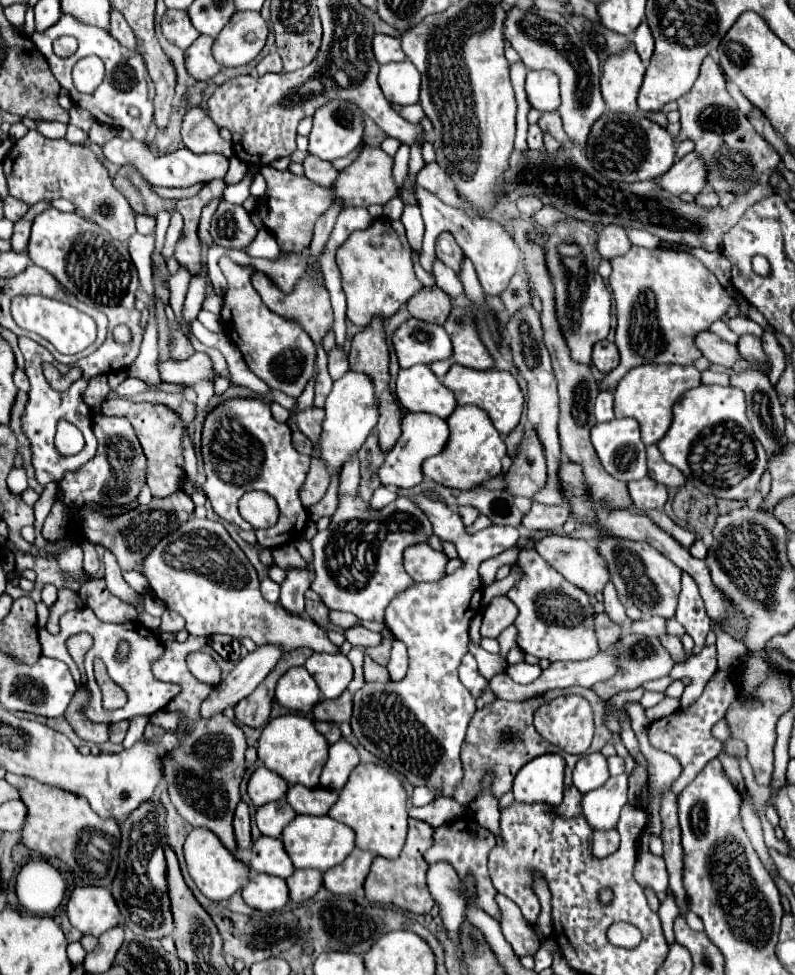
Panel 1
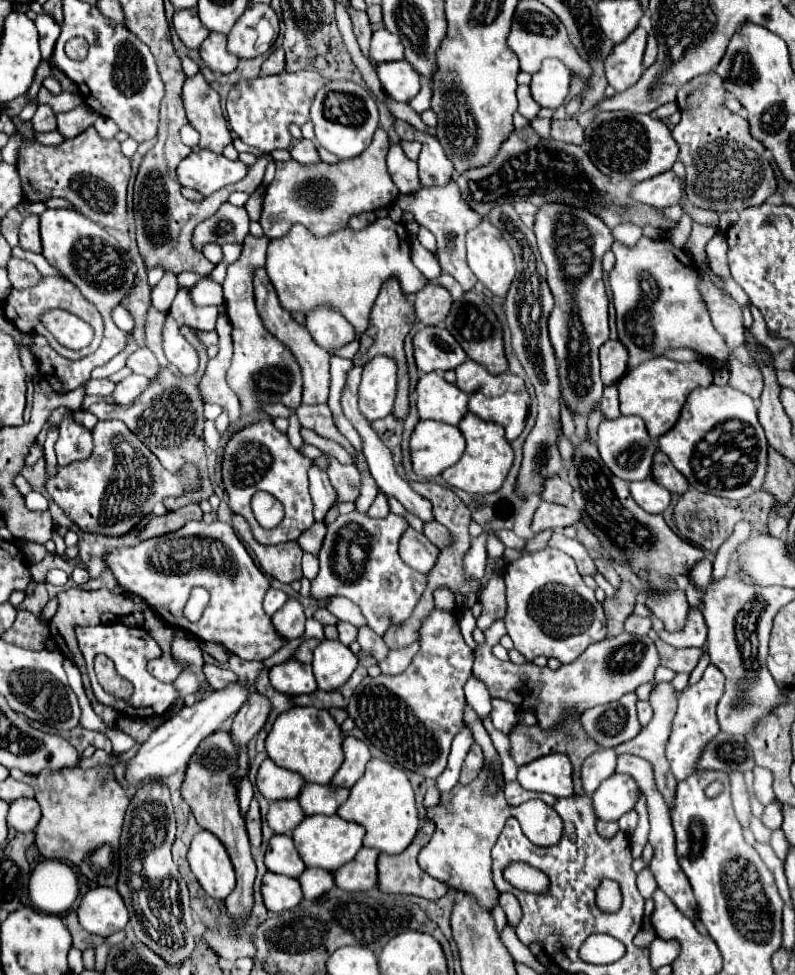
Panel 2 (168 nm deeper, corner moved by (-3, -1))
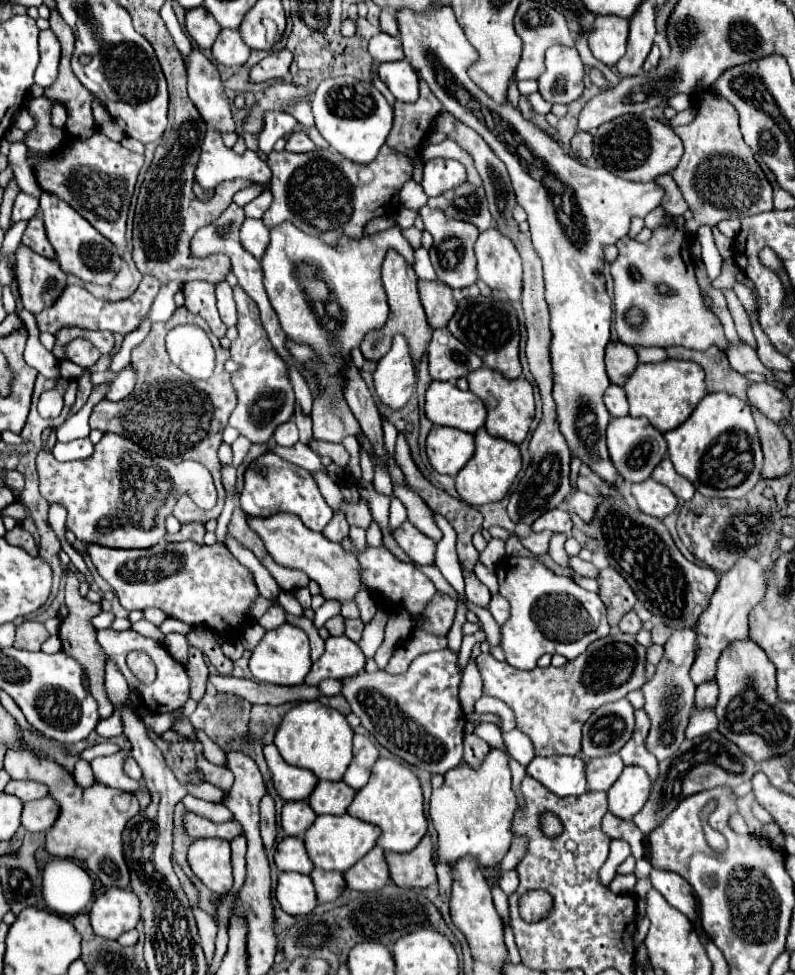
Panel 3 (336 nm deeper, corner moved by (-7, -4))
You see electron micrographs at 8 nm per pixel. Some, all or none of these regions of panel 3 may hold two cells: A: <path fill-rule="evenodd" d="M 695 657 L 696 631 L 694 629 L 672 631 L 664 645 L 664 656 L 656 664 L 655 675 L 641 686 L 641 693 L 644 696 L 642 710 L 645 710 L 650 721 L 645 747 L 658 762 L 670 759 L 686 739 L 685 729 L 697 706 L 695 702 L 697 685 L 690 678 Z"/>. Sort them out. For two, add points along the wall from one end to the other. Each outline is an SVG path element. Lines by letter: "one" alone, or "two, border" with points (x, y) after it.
A: one

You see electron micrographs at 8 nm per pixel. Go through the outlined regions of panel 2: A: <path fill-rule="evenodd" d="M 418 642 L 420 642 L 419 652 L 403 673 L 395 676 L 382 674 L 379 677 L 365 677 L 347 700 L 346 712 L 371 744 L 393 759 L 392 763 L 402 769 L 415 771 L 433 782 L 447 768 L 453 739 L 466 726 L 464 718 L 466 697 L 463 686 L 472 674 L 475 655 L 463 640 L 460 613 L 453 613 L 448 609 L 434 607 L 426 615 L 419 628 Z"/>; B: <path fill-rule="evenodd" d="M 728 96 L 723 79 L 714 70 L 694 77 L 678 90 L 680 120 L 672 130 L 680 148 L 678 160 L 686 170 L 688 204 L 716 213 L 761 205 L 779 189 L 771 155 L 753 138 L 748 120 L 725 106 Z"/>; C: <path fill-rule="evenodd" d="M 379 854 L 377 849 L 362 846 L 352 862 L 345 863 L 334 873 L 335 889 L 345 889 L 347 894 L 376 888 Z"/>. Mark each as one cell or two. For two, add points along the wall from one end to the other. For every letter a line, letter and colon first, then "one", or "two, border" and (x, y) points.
A: one
B: one
C: one

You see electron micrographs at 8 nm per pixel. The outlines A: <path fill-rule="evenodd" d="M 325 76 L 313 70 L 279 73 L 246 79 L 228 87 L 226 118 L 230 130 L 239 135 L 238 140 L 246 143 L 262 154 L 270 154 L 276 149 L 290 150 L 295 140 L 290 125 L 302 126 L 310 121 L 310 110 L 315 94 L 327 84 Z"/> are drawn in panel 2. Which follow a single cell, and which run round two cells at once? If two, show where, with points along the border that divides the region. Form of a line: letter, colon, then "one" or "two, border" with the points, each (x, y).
A: one

